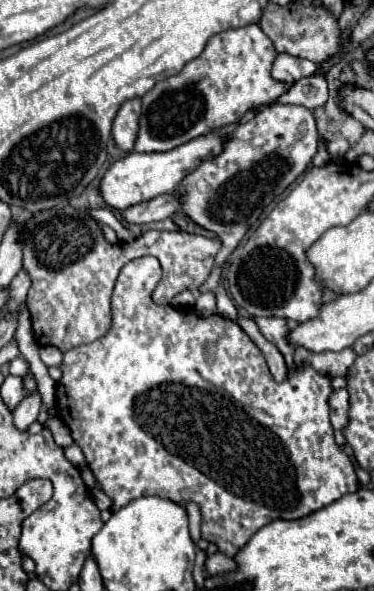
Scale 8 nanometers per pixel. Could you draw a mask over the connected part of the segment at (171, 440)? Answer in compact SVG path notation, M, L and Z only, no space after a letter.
M140 257L130 261L128 265L122 267L114 295L112 295L112 327L110 331L90 343L90 345L80 345L64 353L60 371L62 379L56 385L56 415L68 423L74 441L80 445L88 467L92 469L96 481L100 483L102 491L112 499L112 511L122 509L130 501L146 495L156 495L162 499L170 499L182 507L186 507L190 501L194 501L200 507L202 513L202 537L206 541L214 541L218 549L234 557L236 551L266 523L274 519L300 519L306 517L312 511L318 511L336 499L340 499L346 493L354 493L358 489L356 473L352 467L352 461L348 455L336 445L334 441L334 429L330 425L328 417L328 397L332 393L330 379L326 375L320 375L312 367L306 367L302 371L290 369L288 379L282 383L276 383L266 367L262 351L256 347L256 343L244 333L244 329L232 321L226 319L218 313L210 317L200 317L192 307L160 307L152 301L152 291L156 289L160 281L162 269L156 257Z

